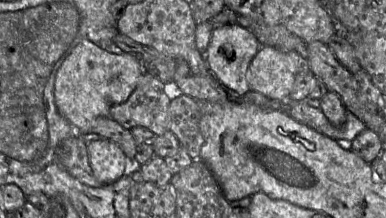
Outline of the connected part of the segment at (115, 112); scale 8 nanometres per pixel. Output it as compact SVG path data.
M144 72L130 97L110 108L108 117L123 128L145 127L155 136L168 130L168 109L176 89Z

